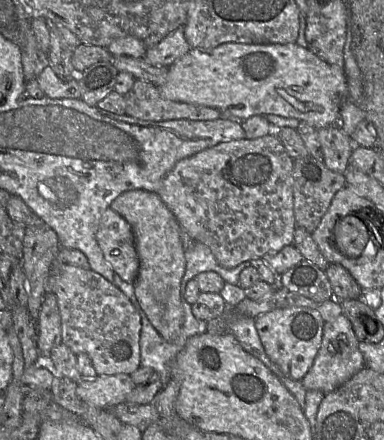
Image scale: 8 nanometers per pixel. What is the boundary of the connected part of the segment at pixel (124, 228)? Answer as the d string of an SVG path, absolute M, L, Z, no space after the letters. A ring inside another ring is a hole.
M109 207L100 218L96 240L112 270L123 281L133 284L138 275L139 258L130 224Z

